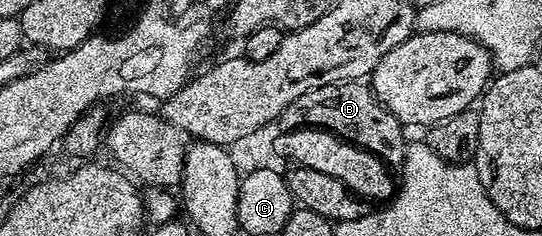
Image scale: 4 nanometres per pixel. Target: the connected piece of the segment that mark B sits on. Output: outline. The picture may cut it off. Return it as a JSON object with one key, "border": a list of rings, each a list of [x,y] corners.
{"border":[[[361,80],[341,81],[335,85],[316,87],[300,95],[300,99],[288,103],[276,125],[282,131],[307,127],[326,130],[374,153],[390,167],[400,167],[406,162],[407,130],[402,122],[396,119],[396,115],[392,115],[392,111],[388,111],[379,103],[373,88]]]}

